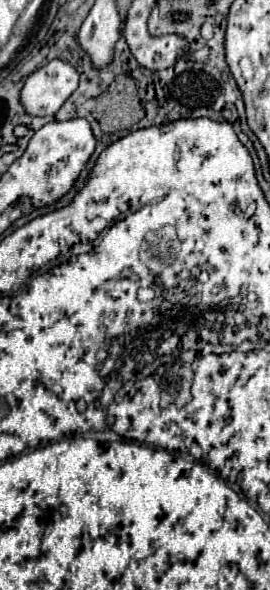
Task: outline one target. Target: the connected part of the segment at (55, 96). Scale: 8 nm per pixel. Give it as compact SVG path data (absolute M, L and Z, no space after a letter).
M53 59L27 77L21 89L21 105L33 117L55 115L77 89L77 83L79 73L69 63Z

